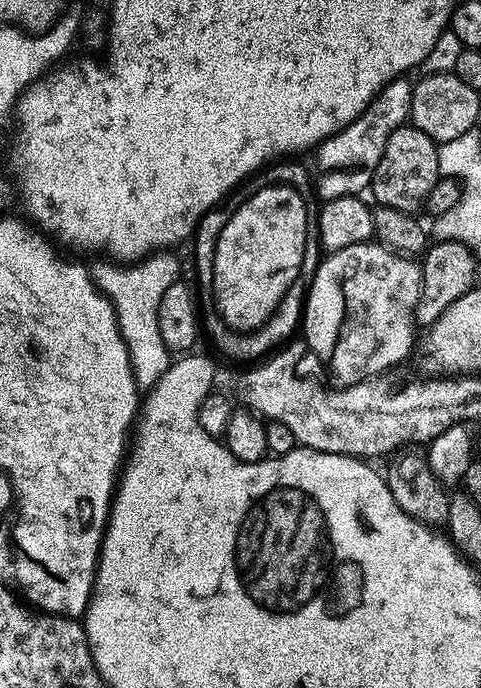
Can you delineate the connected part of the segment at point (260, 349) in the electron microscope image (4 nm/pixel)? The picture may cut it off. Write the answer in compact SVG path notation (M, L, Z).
M224 206L211 208L208 213L200 220L200 224L195 230L194 239L191 241L190 248L196 254L197 274L195 283L198 285L199 300L198 311L202 321L203 331L208 332L208 336L212 339L212 344L224 356L229 356L232 360L252 360L248 362L256 362L261 358L267 357L273 350L279 349L281 346L289 343L293 339L292 336L302 324L304 315L304 297L306 289L314 278L316 268L322 259L322 245L320 243L320 221L317 213L310 210L306 214L306 222L308 229L306 230L306 250L304 257L300 263L300 276L286 290L286 294L282 298L282 302L278 302L278 306L274 310L274 314L270 314L270 318L262 325L258 326L254 332L234 332L231 331L227 324L218 313L216 313L216 305L212 302L212 251L216 248L216 239L222 230L224 221L230 215L229 209Z

